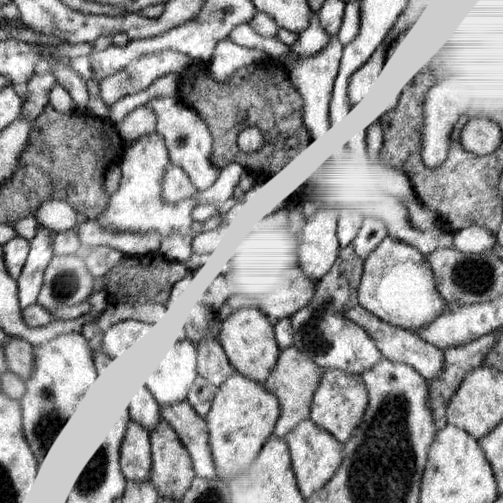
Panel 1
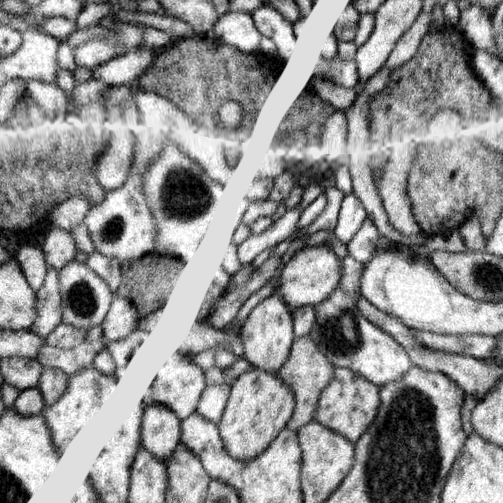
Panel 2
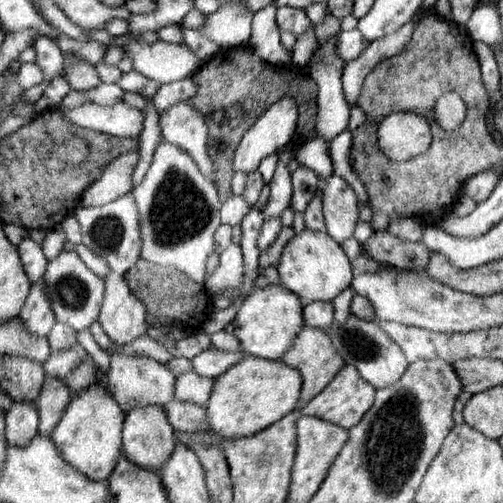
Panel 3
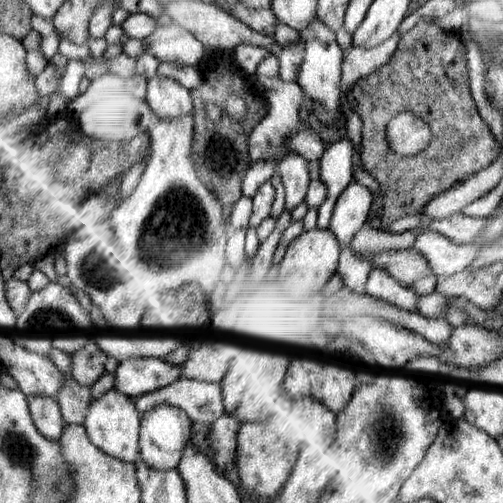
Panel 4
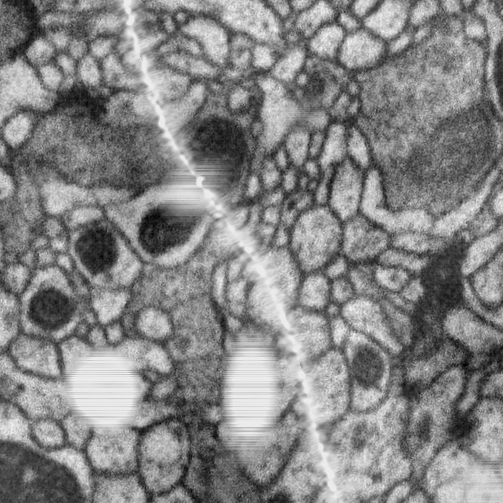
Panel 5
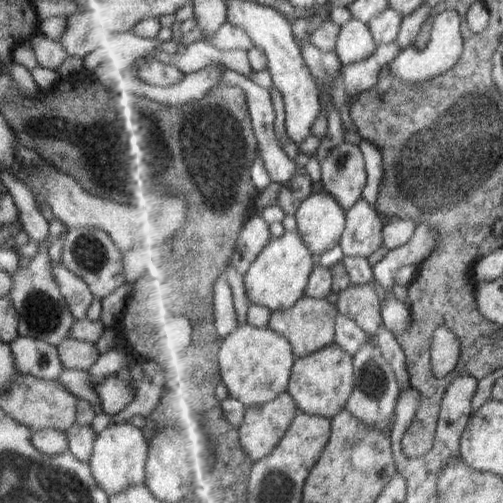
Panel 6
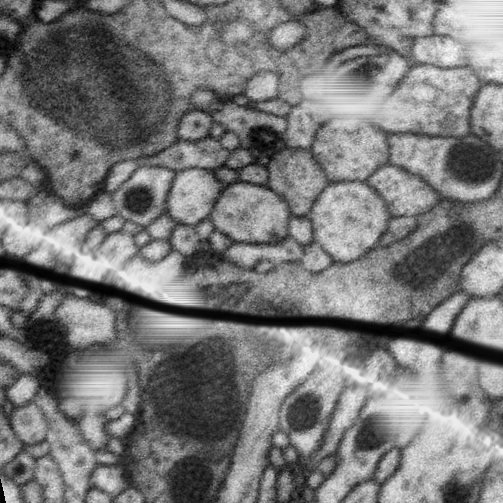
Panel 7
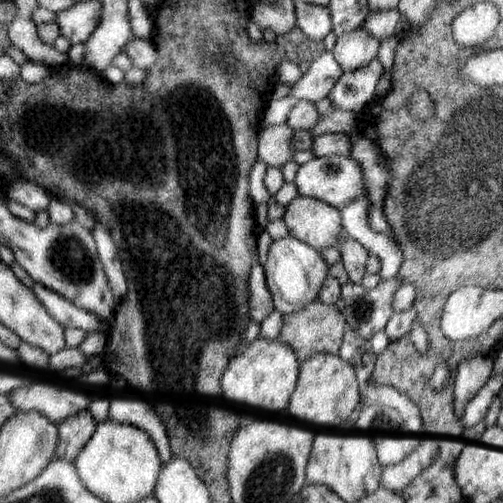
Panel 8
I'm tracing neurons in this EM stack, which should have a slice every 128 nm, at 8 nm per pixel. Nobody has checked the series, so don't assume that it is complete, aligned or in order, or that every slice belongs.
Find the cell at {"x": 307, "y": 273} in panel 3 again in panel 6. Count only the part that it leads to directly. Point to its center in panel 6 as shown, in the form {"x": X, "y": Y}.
{"x": 321, "y": 220}

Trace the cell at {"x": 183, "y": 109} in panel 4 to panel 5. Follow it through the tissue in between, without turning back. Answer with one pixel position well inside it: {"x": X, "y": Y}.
{"x": 166, "y": 84}

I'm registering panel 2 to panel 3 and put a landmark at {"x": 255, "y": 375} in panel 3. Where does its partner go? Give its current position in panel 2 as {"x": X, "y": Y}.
{"x": 261, "y": 380}

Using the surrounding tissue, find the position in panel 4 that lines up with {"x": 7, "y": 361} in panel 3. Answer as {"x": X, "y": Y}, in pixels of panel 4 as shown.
{"x": 8, "y": 355}

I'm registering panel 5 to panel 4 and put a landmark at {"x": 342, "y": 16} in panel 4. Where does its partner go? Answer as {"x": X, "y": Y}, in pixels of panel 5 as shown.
{"x": 346, "y": 5}

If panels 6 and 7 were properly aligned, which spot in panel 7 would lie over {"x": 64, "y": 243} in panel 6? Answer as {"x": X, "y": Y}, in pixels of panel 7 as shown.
{"x": 298, "y": 429}

